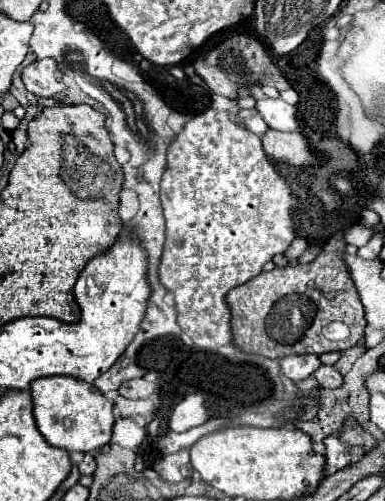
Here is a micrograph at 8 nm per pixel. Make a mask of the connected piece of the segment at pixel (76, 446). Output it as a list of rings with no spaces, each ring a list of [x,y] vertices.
[[[40,377],[32,381],[34,417],[40,433],[52,447],[66,451],[92,453],[110,443],[114,427],[114,403],[108,401],[94,385],[76,377]]]

